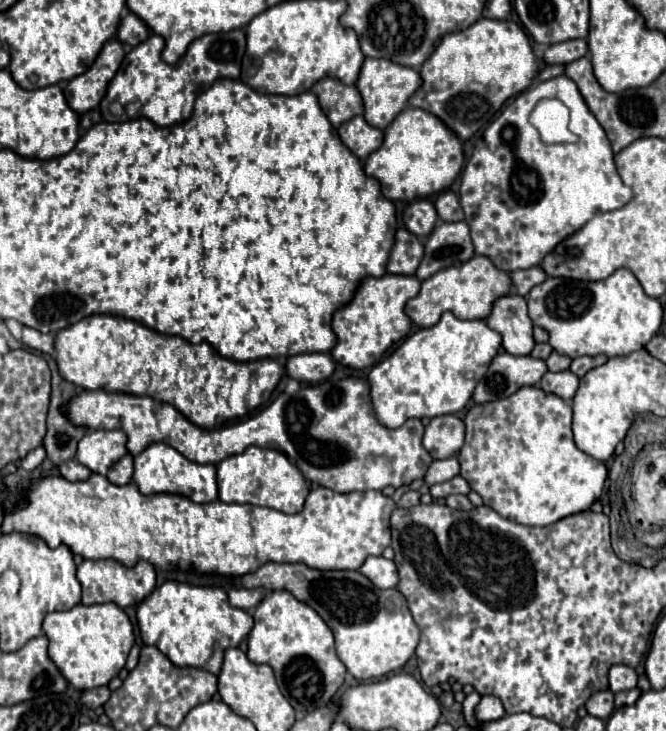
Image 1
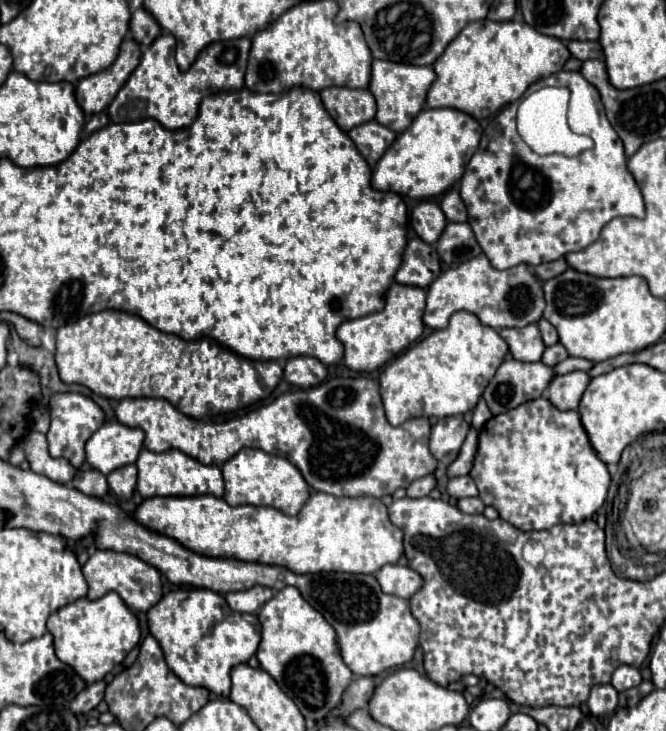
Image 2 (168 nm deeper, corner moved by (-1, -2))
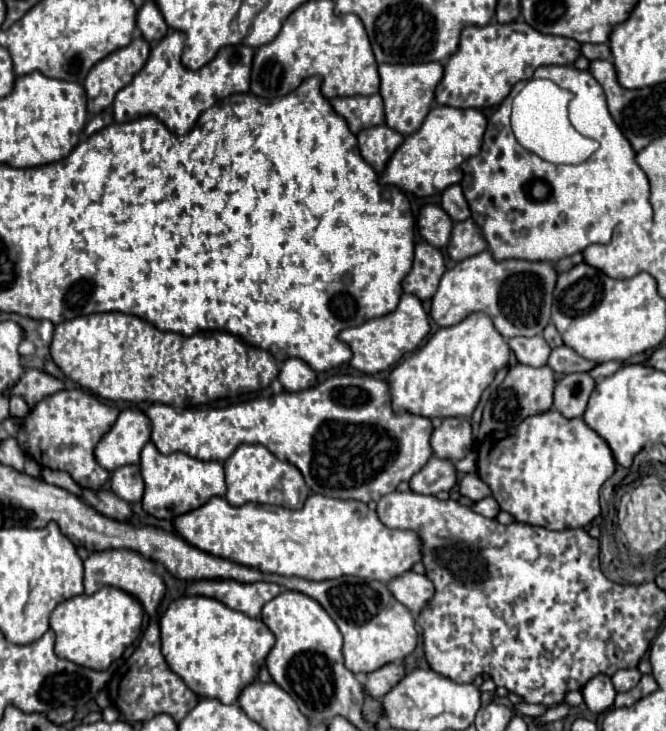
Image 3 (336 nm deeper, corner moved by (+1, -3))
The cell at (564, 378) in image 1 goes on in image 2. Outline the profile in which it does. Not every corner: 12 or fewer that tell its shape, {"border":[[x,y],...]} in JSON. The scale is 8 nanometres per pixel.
{"border":[[556,375],[546,397],[560,411],[578,409],[590,377]]}

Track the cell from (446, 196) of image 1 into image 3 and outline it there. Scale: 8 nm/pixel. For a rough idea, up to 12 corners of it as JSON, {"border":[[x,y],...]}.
{"border":[[458,184],[442,192],[442,208],[454,220],[468,220],[468,202]]}

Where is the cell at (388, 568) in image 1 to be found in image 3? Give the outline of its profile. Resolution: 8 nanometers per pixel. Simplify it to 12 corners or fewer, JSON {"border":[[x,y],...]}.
{"border":[[412,570],[386,586],[414,616],[434,594],[432,582]]}

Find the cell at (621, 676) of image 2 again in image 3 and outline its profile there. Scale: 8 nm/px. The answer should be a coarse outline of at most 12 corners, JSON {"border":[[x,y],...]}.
{"border":[[618,670],[612,676],[616,692],[628,692],[640,682],[638,670]]}

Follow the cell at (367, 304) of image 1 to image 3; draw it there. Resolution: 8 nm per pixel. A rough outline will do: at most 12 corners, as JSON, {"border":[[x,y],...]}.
{"border":[[420,298],[340,332],[350,366],[390,368],[430,332]]}

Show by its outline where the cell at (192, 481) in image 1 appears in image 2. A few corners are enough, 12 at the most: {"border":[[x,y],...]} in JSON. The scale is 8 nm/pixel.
{"border":[[142,449],[144,499],[222,497],[220,467],[178,449]]}

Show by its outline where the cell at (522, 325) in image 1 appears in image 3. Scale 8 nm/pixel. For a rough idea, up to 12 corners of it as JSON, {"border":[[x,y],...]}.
{"border":[[542,336],[510,338],[520,364],[544,366],[550,346]]}

